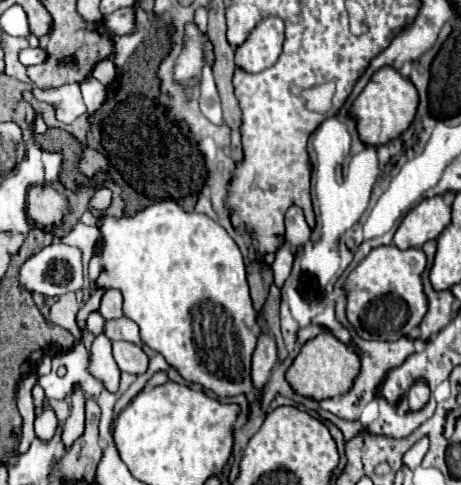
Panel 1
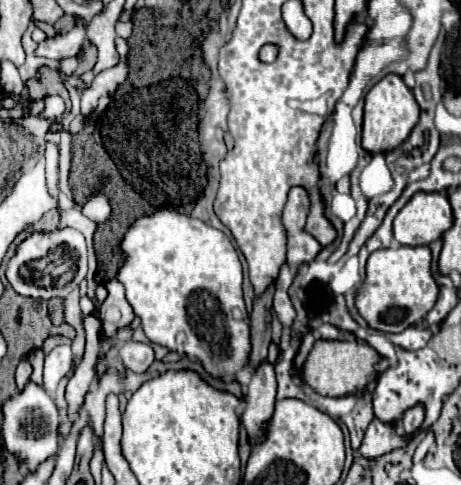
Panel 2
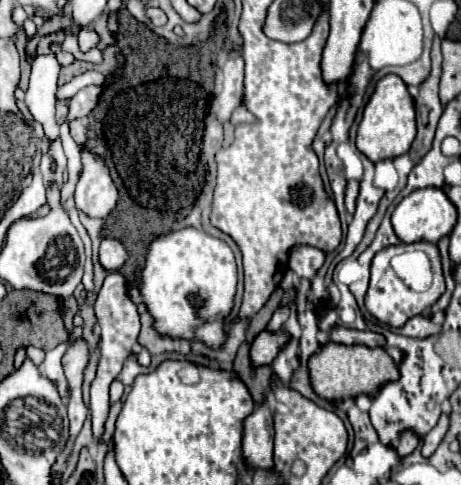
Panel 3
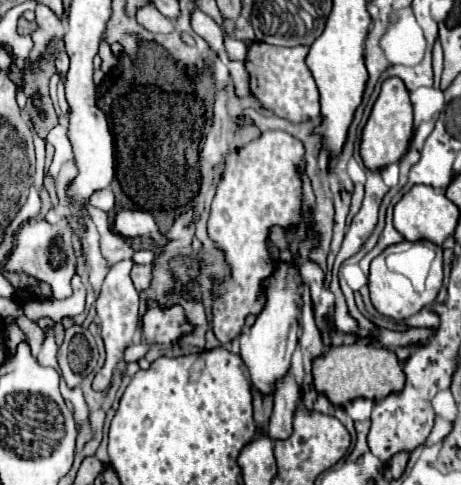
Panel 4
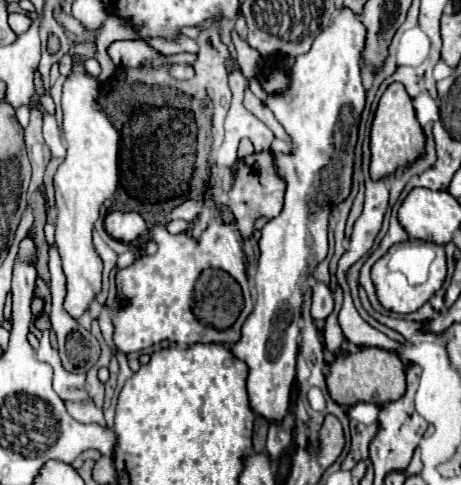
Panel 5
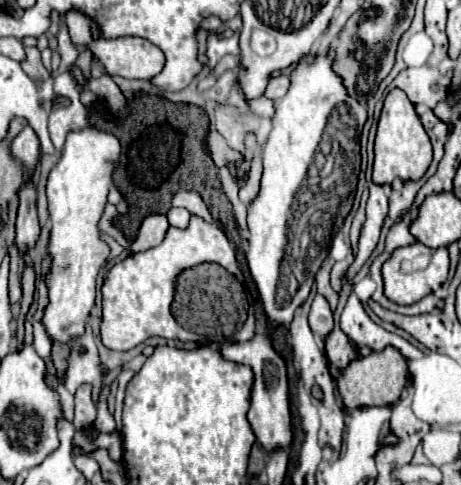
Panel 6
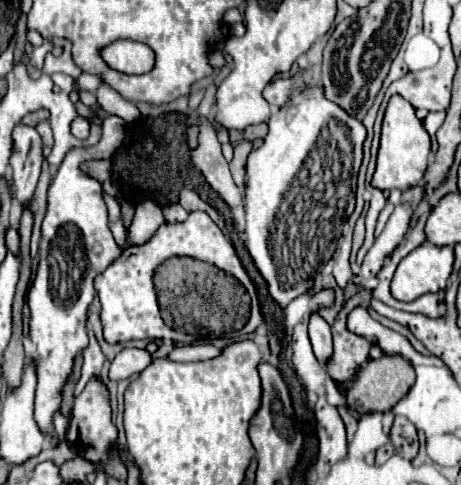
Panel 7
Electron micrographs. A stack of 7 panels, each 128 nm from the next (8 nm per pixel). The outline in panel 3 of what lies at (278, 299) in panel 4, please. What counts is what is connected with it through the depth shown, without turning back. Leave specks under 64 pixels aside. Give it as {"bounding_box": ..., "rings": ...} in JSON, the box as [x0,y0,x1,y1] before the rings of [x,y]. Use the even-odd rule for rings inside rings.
{"bounding_box":[252,330,288,366],"rings":[[[268,330],[260,332],[260,336],[256,336],[252,344],[252,364],[256,366],[270,364],[280,352],[280,348],[286,344],[286,340],[288,340],[286,332],[276,332],[276,334],[270,334]]]}

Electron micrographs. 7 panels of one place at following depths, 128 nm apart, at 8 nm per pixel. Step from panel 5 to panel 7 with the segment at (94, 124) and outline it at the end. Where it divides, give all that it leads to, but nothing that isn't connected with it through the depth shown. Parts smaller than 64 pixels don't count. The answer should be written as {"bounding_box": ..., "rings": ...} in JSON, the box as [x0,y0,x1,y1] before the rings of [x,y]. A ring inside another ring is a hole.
{"bounding_box":[28,114,125,436],"rings":[[[107,114],[102,121],[102,140],[98,140],[94,146],[82,146],[82,148],[72,148],[66,158],[62,160],[56,176],[50,182],[48,188],[48,208],[46,208],[46,218],[42,222],[42,240],[40,240],[40,264],[36,272],[36,280],[28,292],[28,306],[32,312],[30,318],[30,338],[38,346],[38,352],[34,356],[36,370],[38,370],[38,388],[36,388],[36,422],[40,424],[42,432],[54,436],[52,428],[52,418],[54,412],[60,406],[60,390],[62,384],[66,382],[68,374],[72,372],[74,356],[88,346],[88,336],[86,336],[86,312],[88,306],[92,304],[96,290],[94,290],[94,278],[102,270],[106,270],[118,256],[120,248],[114,242],[110,230],[108,230],[108,212],[106,204],[102,198],[102,186],[98,180],[82,172],[82,164],[90,160],[110,160],[112,154],[122,145],[124,139],[125,121],[122,118]]]}

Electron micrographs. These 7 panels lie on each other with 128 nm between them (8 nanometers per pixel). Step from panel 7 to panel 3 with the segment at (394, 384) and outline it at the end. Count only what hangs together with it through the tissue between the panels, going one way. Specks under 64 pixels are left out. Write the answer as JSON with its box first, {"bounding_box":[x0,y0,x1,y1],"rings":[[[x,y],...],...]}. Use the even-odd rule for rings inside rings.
{"bounding_box":[310,342,400,402],"rings":[[[328,342],[320,348],[320,354],[316,352],[310,362],[310,384],[314,392],[330,402],[344,400],[344,398],[356,398],[358,394],[374,396],[378,388],[386,382],[394,382],[400,374],[394,364],[394,360],[382,350],[382,348],[368,348],[368,346],[344,346]]]}

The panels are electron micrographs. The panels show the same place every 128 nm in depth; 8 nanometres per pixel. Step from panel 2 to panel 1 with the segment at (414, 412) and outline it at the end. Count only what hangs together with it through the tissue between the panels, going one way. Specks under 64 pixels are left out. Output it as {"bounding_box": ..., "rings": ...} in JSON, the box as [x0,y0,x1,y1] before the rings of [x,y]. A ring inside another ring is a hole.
{"bounding_box":[408,380,430,410],"rings":[[[416,380],[416,384],[412,384],[410,392],[408,392],[408,406],[410,410],[420,410],[430,398],[430,390],[424,384],[424,380]]]}

